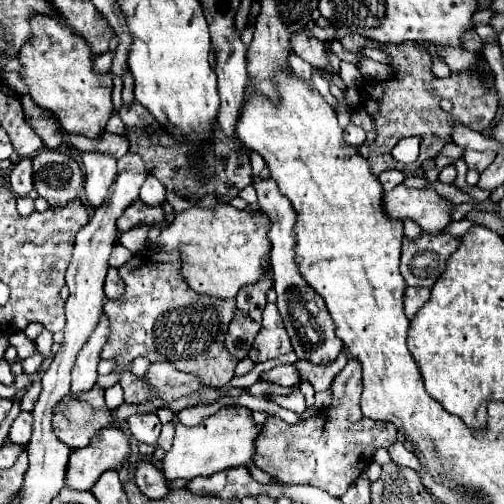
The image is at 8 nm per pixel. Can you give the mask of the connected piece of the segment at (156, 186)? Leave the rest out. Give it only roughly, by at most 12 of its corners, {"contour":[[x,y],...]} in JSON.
{"contour":[[147,176],[139,198],[147,206],[165,202],[163,184]]}

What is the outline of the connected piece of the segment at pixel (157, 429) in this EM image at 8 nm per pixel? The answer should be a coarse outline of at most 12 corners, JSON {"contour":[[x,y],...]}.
{"contour":[[136,413],[127,420],[133,438],[157,444],[161,422],[156,413]]}

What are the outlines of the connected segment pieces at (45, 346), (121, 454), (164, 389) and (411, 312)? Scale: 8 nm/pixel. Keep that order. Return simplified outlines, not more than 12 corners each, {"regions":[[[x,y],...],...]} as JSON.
{"regions":[[[49,330],[37,336],[37,350],[47,358],[53,346]],[[103,428],[69,456],[65,484],[91,490],[105,470],[119,470],[129,442]],[[151,364],[149,384],[157,398],[177,400],[205,388],[201,402],[221,398],[195,376],[171,364]],[[427,288],[405,290],[405,314],[413,318],[429,300]]]}

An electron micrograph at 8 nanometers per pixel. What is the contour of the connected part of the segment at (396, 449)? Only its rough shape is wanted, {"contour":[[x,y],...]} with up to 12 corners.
{"contour":[[401,442],[389,448],[399,466],[419,470],[419,460]]}

